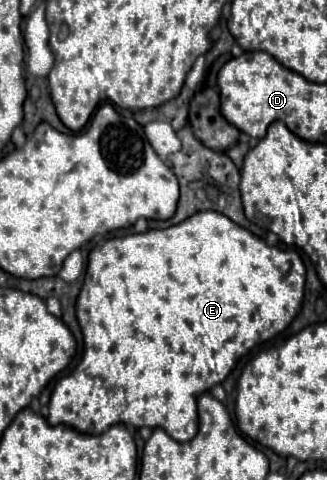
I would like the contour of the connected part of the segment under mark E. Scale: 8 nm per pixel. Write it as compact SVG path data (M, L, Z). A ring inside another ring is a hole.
M199 211L185 219L179 225L173 225L169 229L159 229L159 231L145 231L141 235L127 235L127 237L115 237L105 241L103 247L95 247L89 253L89 265L85 273L85 283L81 287L81 293L77 297L77 321L83 331L83 341L85 341L85 353L81 357L81 363L71 371L71 375L63 377L57 381L55 391L51 395L49 403L49 425L69 425L75 431L83 431L87 435L101 435L113 425L133 425L137 429L141 427L161 427L167 431L175 441L185 443L191 441L197 435L199 429L199 417L197 417L197 395L207 393L215 385L223 383L237 361L247 355L253 347L267 343L275 335L279 335L285 327L291 325L291 321L297 317L303 305L303 293L305 293L305 265L301 261L301 277L297 271L299 263L299 253L295 249L279 249L279 247L269 247L263 239L255 237L251 231L239 227L225 215L217 211Z

